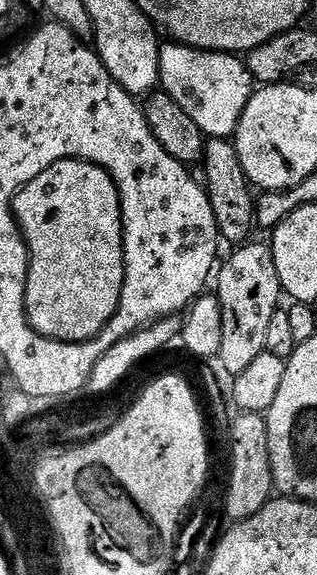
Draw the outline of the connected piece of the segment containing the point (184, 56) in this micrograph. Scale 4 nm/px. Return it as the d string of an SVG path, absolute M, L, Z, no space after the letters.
M180 43L162 44L159 51L159 85L183 112L195 122L206 138L232 138L239 119L255 92L251 71L240 56L217 53L213 49L196 49Z

